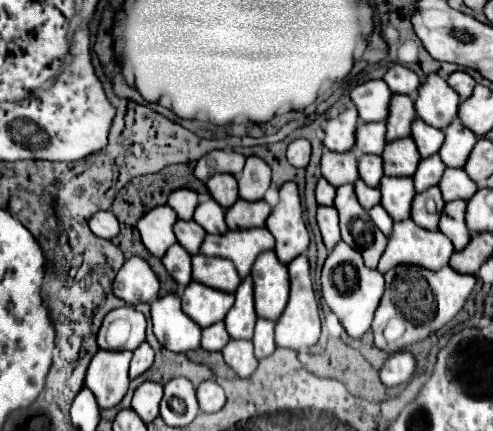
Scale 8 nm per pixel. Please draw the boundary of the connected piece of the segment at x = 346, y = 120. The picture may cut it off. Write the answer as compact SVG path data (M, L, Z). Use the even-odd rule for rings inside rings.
M354 107L346 109L344 113L326 123L324 145L330 151L340 151L340 153L350 151L356 143L356 127L358 127L358 111Z

